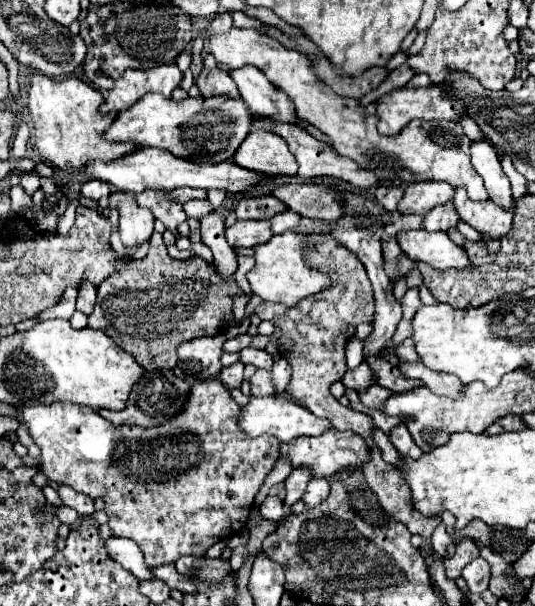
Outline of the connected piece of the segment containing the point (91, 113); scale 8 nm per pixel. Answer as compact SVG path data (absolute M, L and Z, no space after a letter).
M34 73L30 77L30 85L28 85L28 109L30 109L34 131L36 131L36 149L40 151L42 159L50 161L56 169L74 171L74 169L84 169L90 161L114 161L118 157L126 157L126 153L138 151L140 149L138 145L106 141L102 137L102 133L112 125L112 121L118 115L118 113L106 113L106 115L100 113L98 107L102 105L102 101L104 101L104 95L98 89L84 83L82 79L78 79L78 77L68 77L68 79L56 81L52 77Z

